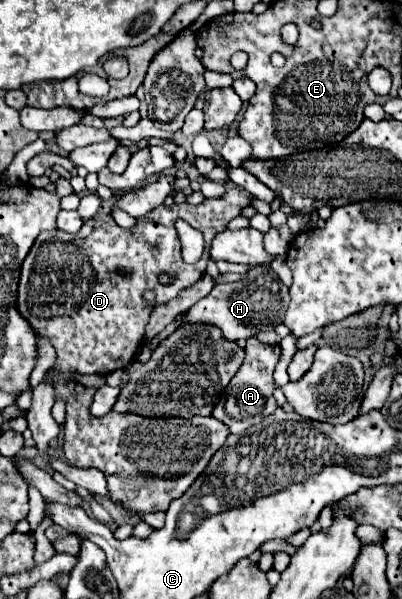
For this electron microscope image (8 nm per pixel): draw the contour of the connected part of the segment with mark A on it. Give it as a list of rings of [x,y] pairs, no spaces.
[[[250,337],[246,343],[246,357],[240,367],[240,371],[232,377],[230,387],[224,393],[224,403],[218,403],[212,409],[212,417],[220,419],[230,433],[244,433],[248,427],[260,423],[264,417],[272,415],[276,411],[276,399],[272,397],[274,393],[274,379],[272,371],[280,359],[280,347],[278,345],[264,345],[258,339]]]

